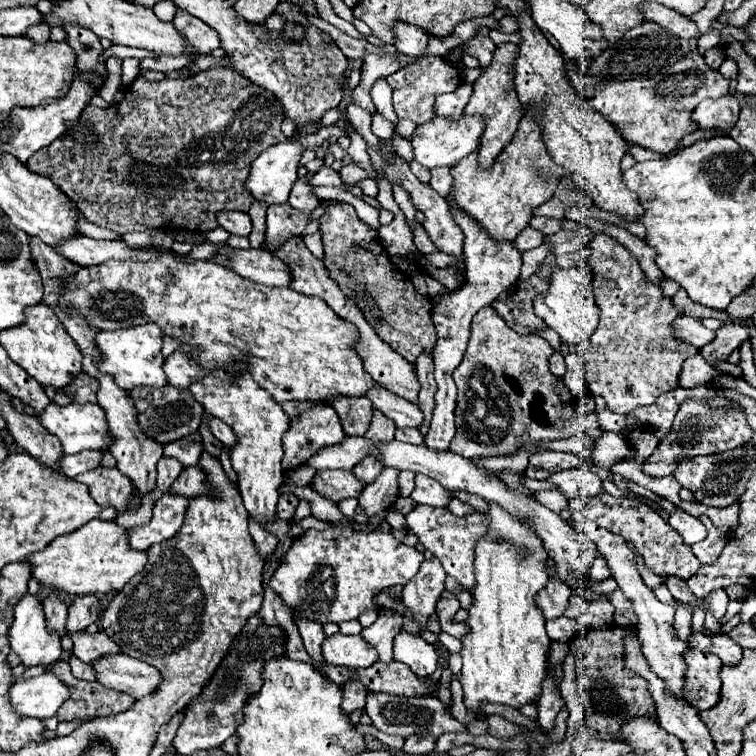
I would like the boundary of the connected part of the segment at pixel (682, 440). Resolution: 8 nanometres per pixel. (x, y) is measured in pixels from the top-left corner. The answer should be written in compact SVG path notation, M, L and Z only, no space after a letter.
M717 396L717 400L713 402L703 402L703 410L707 410L707 414L703 414L701 422L705 426L699 428L697 418L693 416L695 410L695 402L693 400L685 400L675 416L675 422L671 426L671 432L663 438L663 442L659 442L659 446L655 448L655 452L645 460L643 464L643 472L649 476L669 476L677 464L681 460L687 458L695 458L695 456L703 456L703 454L715 454L715 452L725 452L731 448L739 448L745 442L751 440L753 430L745 420L745 414L741 412L739 406L735 406L733 402Z

